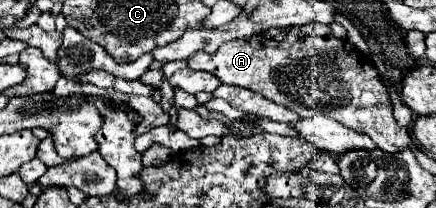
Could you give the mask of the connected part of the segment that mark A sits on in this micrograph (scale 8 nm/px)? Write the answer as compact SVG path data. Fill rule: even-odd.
M325 24L293 26L281 42L261 36L237 38L221 44L213 54L205 50L195 52L187 60L187 66L191 70L211 72L223 84L259 92L267 100L281 104L303 118L325 112L325 116L371 136L371 140L379 148L385 148L385 152L397 154L405 148L417 150L409 132L397 126L393 118L387 90L381 84L375 64L351 42L337 40Z

